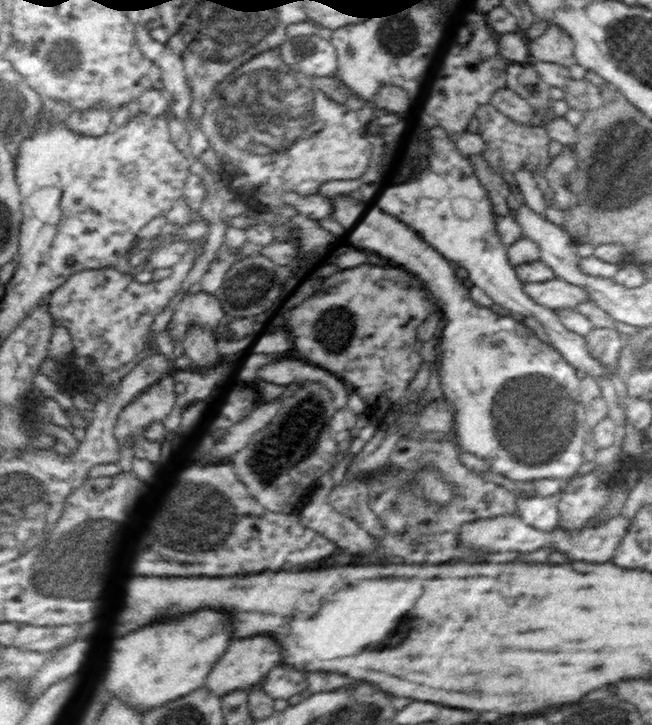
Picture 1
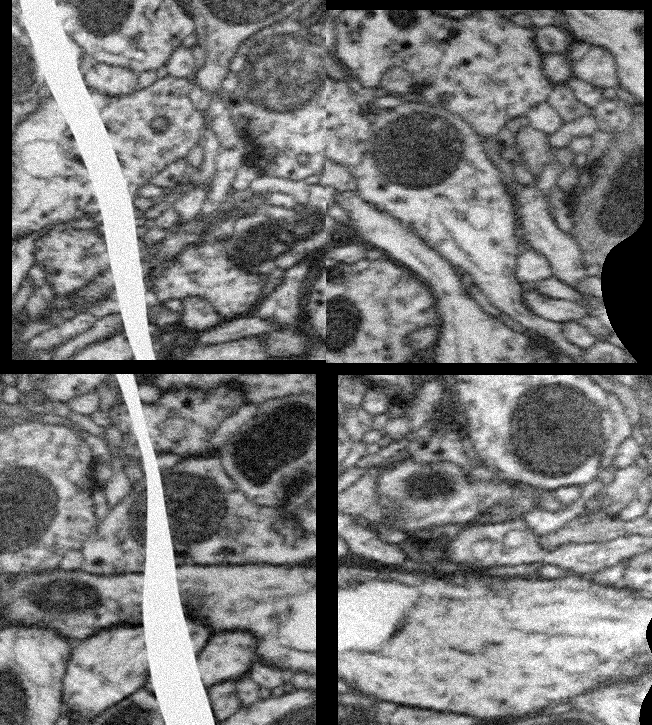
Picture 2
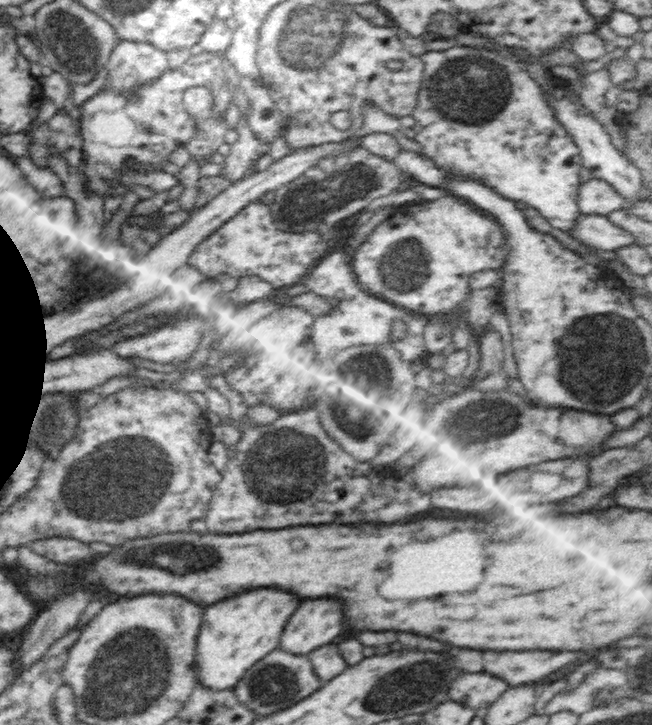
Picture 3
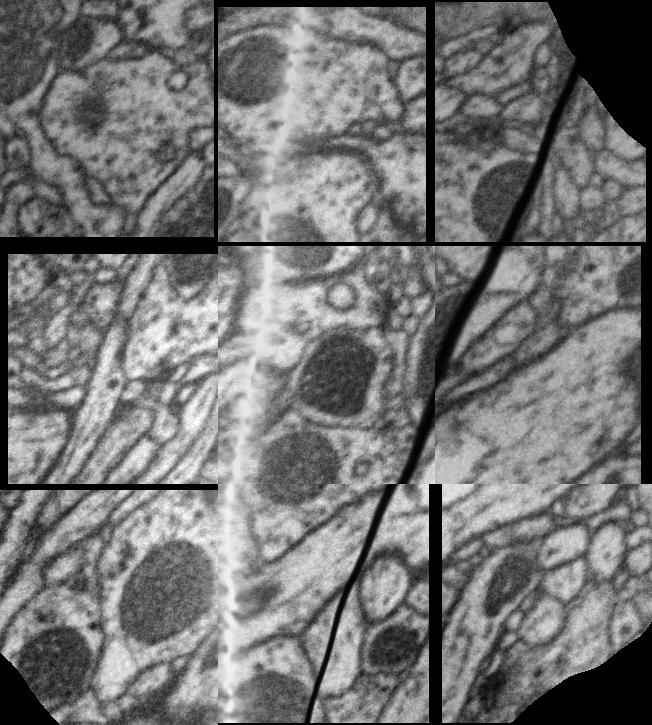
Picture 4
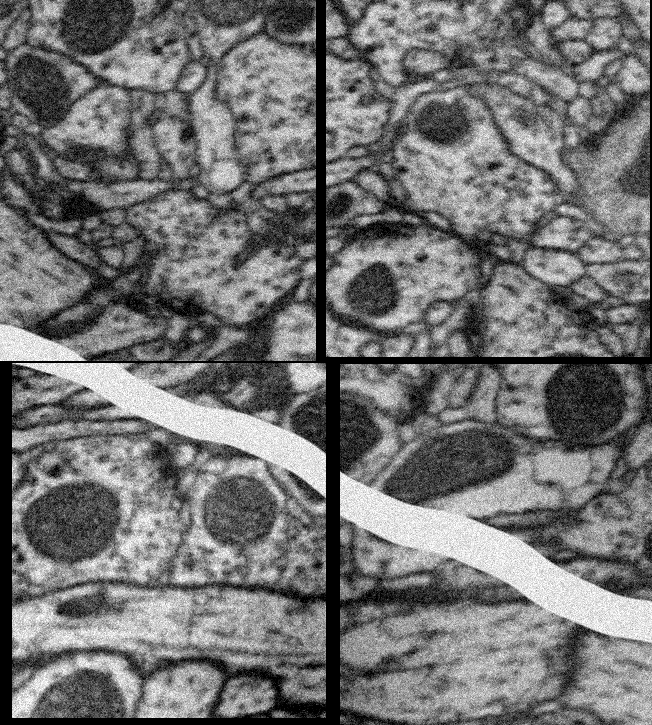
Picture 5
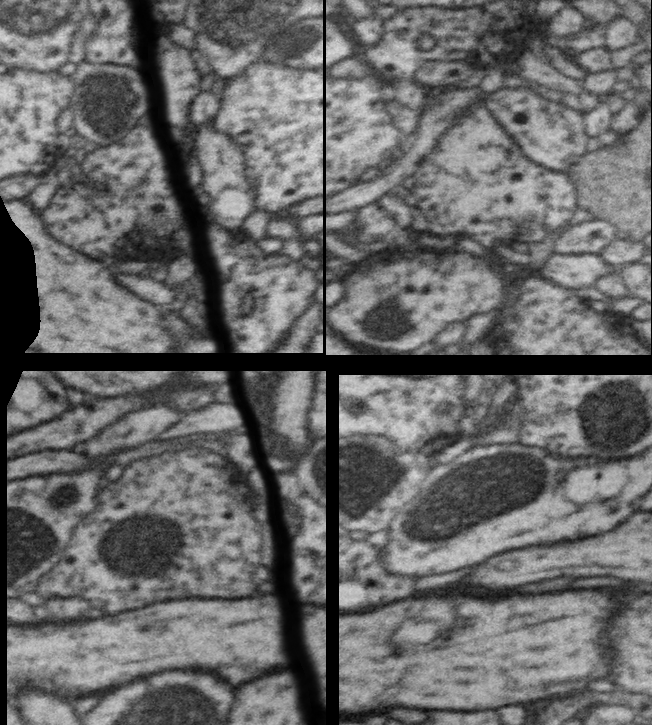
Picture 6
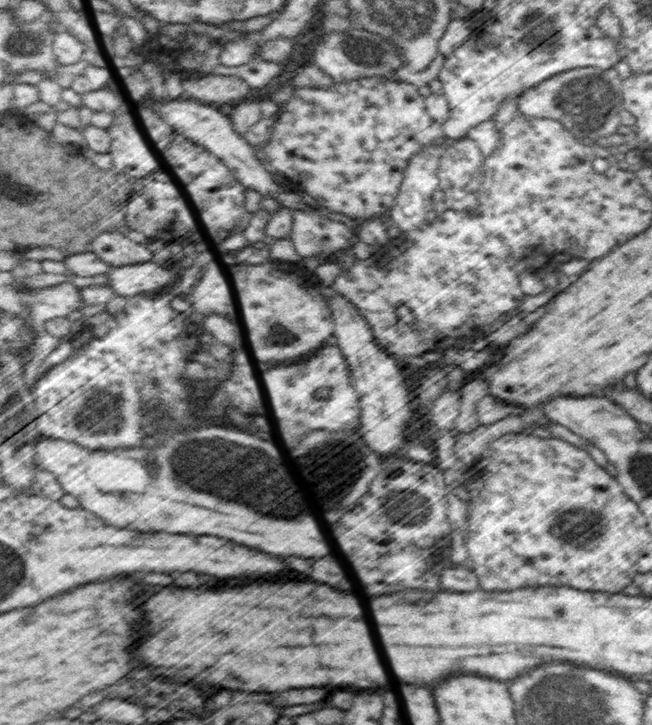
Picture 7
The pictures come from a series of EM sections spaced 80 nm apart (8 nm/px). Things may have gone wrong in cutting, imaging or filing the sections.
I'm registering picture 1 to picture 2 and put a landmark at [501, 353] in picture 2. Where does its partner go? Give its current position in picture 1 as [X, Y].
[497, 346]

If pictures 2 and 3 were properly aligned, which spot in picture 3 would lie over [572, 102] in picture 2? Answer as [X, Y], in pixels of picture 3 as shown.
[617, 30]

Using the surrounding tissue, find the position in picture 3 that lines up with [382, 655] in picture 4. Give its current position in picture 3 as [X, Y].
[265, 689]

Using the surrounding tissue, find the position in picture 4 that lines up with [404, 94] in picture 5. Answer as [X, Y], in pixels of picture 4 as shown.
[207, 57]

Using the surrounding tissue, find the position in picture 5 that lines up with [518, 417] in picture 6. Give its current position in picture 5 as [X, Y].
[492, 396]

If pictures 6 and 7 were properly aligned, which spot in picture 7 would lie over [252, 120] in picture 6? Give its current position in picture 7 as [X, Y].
[398, 120]

